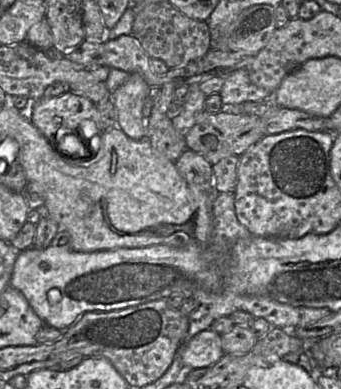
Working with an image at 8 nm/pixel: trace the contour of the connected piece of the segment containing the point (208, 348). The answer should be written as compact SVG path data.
M206 329L186 339L179 348L179 355L187 369L202 369L215 364L224 355L221 336Z

